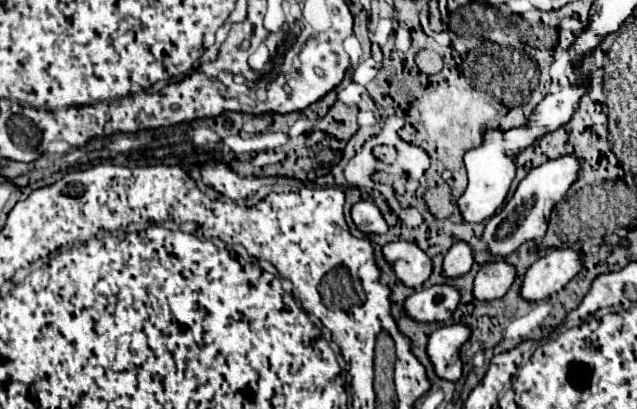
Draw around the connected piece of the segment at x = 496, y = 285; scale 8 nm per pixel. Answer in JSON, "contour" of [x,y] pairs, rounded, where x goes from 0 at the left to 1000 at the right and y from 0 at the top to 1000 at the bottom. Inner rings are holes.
{"contour":[[[796,638],[761,643],[761,648],[755,648],[755,658],[746,677],[743,721],[752,736],[783,731],[799,711],[802,692],[808,687],[808,672],[812,672],[812,658]]]}

